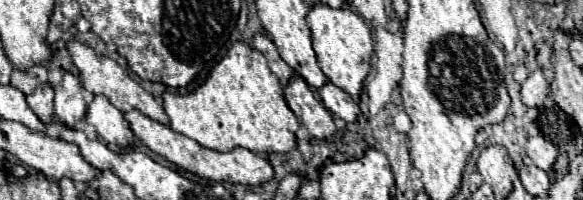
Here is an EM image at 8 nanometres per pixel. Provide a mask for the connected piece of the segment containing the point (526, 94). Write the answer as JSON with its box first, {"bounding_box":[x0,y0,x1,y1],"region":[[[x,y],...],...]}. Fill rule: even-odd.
{"bounding_box":[522,69,548,107],"region":[[[538,69],[522,85],[522,103],[526,107],[542,107],[546,95],[548,95],[548,83],[542,75],[542,69]]]}

